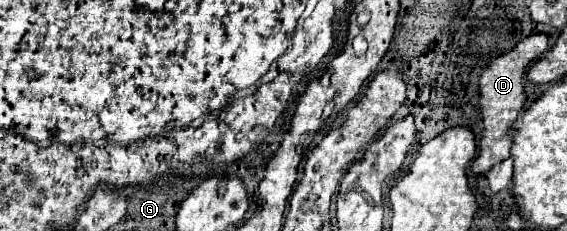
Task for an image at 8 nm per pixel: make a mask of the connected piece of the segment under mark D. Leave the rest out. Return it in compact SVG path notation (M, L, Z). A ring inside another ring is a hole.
M531 34L523 38L511 52L495 58L495 62L483 72L481 82L479 82L479 92L481 92L481 112L483 112L483 138L479 142L479 154L471 164L471 170L475 174L485 174L489 172L495 164L503 162L505 158L511 156L511 126L515 124L515 118L523 114L523 106L527 102L525 94L525 80L527 80L527 70L531 62L535 62L545 50L549 48L549 34Z

